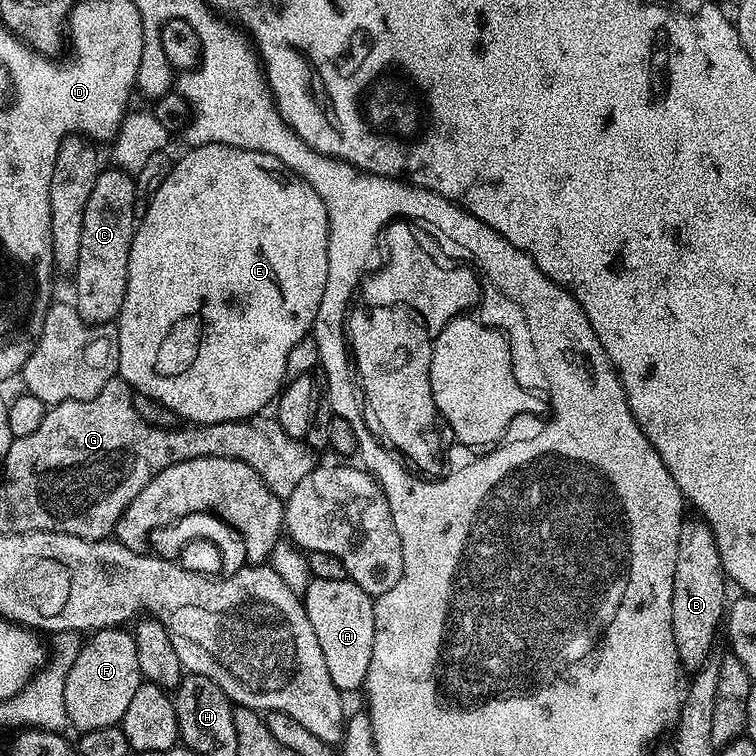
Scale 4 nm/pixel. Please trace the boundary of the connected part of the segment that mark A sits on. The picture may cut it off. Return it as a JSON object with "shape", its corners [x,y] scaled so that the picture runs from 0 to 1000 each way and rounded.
{"shape":[[[413,767],[399,784],[405,817],[410,817],[410,828],[415,828],[415,840],[426,854],[426,866],[431,870],[431,886],[437,886],[437,902],[452,918],[460,918],[470,910],[480,911],[487,898],[489,870],[495,865],[495,794],[479,780],[479,775],[467,767]]]}

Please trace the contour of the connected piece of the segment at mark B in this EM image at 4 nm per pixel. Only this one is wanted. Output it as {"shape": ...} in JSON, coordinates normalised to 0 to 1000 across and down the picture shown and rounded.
{"shape":[[[907,685],[897,706],[897,743],[892,743],[889,787],[892,849],[906,885],[926,884],[931,872],[943,864],[942,849],[947,833],[951,828],[954,832],[954,823],[960,815],[958,772],[960,774],[960,763],[955,738],[950,733],[950,717],[944,717],[939,696],[927,685]]]}

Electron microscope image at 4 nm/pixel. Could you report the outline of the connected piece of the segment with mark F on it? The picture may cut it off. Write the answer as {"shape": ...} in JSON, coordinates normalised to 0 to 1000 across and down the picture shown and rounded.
{"shape":[[[163,829],[126,832],[107,851],[103,870],[85,898],[85,927],[91,959],[102,970],[157,959],[177,923],[188,896],[183,886],[179,840]]]}

